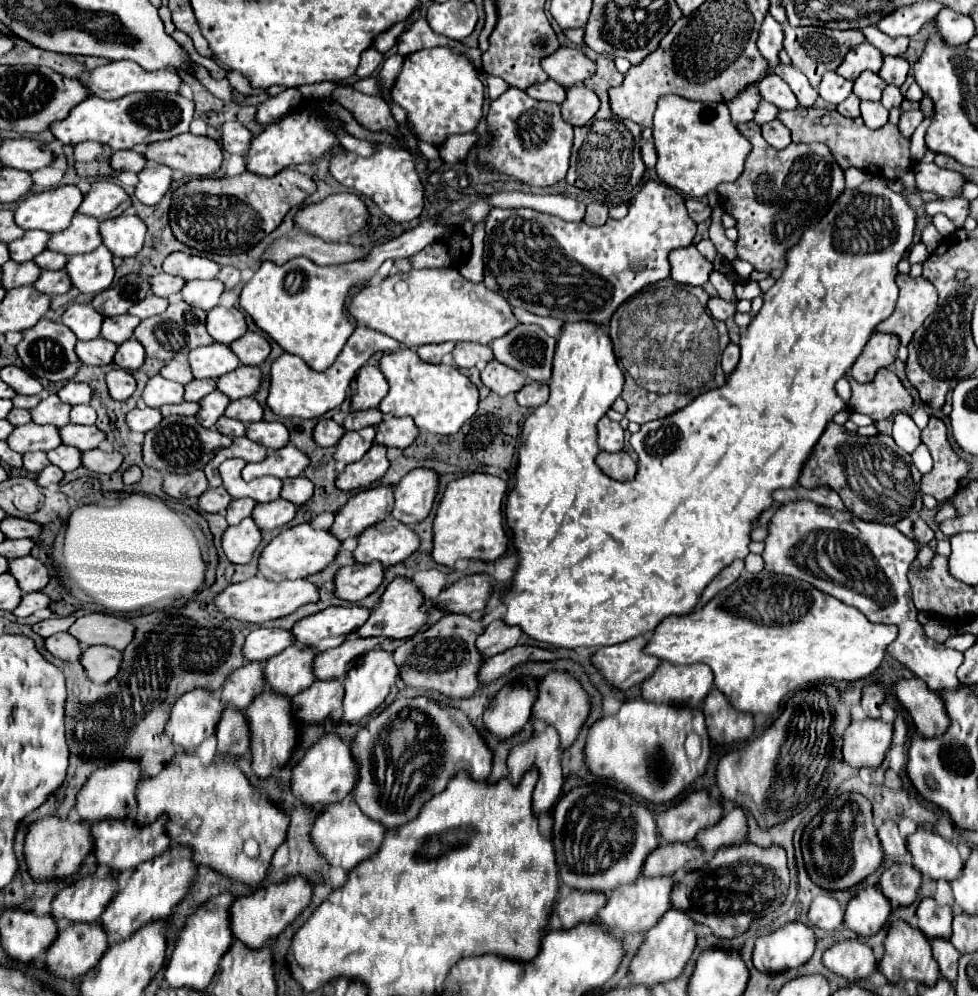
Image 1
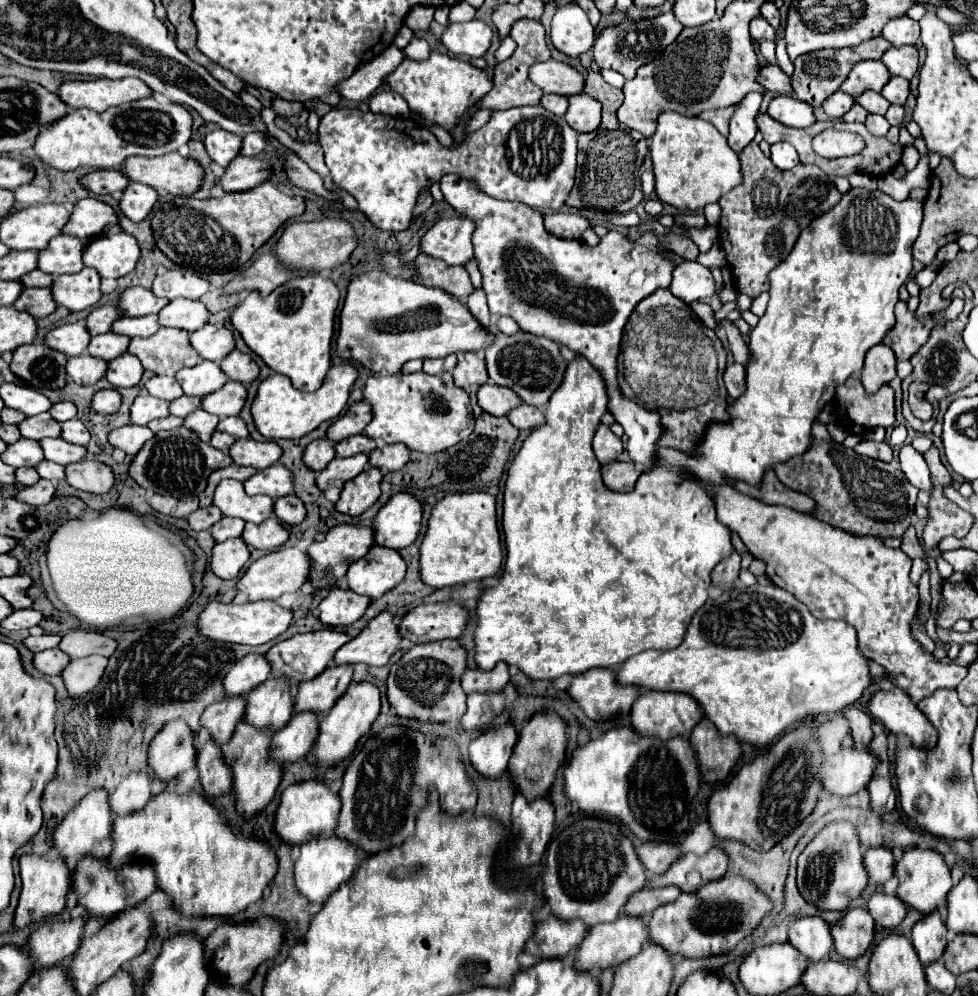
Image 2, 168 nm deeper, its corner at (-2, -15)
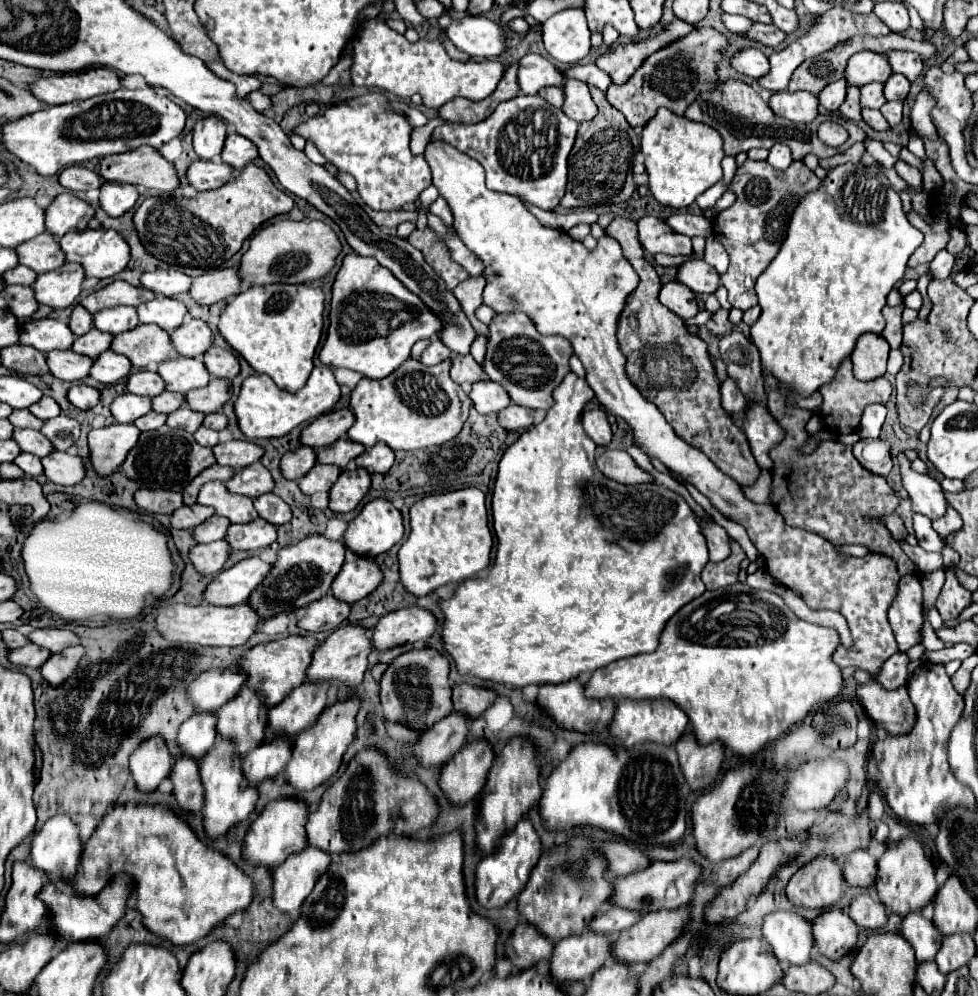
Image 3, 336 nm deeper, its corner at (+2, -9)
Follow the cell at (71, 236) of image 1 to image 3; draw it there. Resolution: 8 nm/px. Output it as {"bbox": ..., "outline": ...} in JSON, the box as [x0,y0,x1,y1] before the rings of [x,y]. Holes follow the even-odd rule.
{"bbox":[16,232,66,274],"outline":[[[50,232],[38,234],[36,238],[24,242],[22,246],[16,248],[16,252],[18,252],[20,264],[32,268],[38,274],[56,270],[66,262],[66,256],[62,254],[58,240]]]}

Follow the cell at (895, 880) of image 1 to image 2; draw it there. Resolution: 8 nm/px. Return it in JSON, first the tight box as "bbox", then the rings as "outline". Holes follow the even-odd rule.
{"bbox":[866,892,908,928],"outline":[[[882,892],[870,896],[866,910],[874,918],[874,922],[880,924],[882,928],[898,926],[908,912],[908,908],[902,908],[902,904],[898,904],[898,900],[894,900],[892,894],[882,894]]]}

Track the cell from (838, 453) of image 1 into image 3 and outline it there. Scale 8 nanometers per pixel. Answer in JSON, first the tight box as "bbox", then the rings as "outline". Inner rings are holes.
{"bbox":[764,376,922,578],"outline":[[[770,376],[764,382],[770,412],[786,430],[786,438],[770,450],[770,458],[774,460],[774,490],[770,494],[770,502],[786,518],[786,524],[812,530],[830,540],[832,544],[866,544],[870,552],[894,558],[898,562],[900,576],[914,574],[922,578],[922,572],[918,572],[918,568],[908,560],[908,556],[884,524],[884,516],[892,514],[900,504],[900,498],[896,496],[888,480],[866,470],[854,458],[850,446],[838,440],[822,440],[816,450],[804,454],[802,444],[810,440],[806,424],[812,418],[812,412],[798,406],[788,408],[778,388],[778,382]]]}

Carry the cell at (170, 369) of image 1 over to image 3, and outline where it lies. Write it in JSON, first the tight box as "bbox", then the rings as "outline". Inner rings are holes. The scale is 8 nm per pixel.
{"bbox":[128,370,164,396],"outline":[[[140,370],[136,374],[128,376],[128,392],[132,394],[140,394],[140,396],[158,396],[164,391],[164,382],[158,376],[158,372],[152,370]]]}

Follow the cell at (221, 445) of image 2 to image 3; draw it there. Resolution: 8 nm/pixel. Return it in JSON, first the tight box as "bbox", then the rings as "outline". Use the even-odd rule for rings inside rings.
{"bbox":[194,426,218,448],"outline":[[[200,426],[200,428],[196,430],[194,438],[196,438],[196,442],[202,444],[202,446],[210,446],[210,448],[212,448],[212,446],[218,444],[218,432],[216,432],[216,430],[210,430],[210,428],[206,428],[206,426]]]}

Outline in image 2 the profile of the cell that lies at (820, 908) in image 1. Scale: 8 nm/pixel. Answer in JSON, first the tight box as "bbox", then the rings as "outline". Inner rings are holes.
{"bbox":[788,916,832,962],"outline":[[[820,916],[798,918],[790,924],[788,942],[804,954],[810,962],[826,960],[828,952],[832,950],[830,940],[830,924],[824,922]]]}

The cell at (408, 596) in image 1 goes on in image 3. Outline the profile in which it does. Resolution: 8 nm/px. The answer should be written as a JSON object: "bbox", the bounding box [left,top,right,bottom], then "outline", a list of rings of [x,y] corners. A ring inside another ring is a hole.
{"bbox":[308,626,372,688],"outline":[[[342,626],[338,630],[334,630],[326,642],[322,642],[312,658],[312,664],[308,666],[308,682],[318,682],[318,680],[338,680],[342,684],[348,684],[352,688],[356,688],[362,682],[364,672],[368,670],[368,654],[372,652],[372,642],[368,636],[368,628],[364,626]]]}

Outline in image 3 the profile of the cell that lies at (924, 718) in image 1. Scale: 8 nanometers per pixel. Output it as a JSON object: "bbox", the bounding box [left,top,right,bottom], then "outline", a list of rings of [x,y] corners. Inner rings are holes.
{"bbox":[858,682,914,734],"outline":[[[878,682],[858,686],[858,700],[866,708],[872,722],[884,728],[888,734],[906,734],[914,728],[914,704],[906,694],[906,686],[886,690]]]}

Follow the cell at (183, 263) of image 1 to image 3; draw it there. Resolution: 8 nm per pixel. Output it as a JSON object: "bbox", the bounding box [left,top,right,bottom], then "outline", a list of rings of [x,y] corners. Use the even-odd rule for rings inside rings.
{"bbox":[140,268,192,296],"outline":[[[156,268],[152,272],[144,272],[140,282],[142,282],[144,288],[148,288],[148,290],[152,290],[156,294],[174,296],[174,294],[180,294],[180,292],[188,292],[192,278],[188,274],[178,272],[178,270]]]}

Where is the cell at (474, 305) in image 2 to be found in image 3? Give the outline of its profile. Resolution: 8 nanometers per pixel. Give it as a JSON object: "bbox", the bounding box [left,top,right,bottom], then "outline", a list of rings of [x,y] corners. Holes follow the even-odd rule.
{"bbox":[470,334,488,364],"outline":[[[478,334],[478,338],[474,340],[474,346],[470,346],[470,354],[474,356],[474,360],[476,360],[478,364],[482,364],[482,360],[484,360],[486,342],[488,342],[488,338],[486,338],[484,334]]]}

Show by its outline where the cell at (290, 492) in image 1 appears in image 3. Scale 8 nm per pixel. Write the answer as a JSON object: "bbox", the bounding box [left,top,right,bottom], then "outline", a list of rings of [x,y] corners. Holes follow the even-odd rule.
{"bbox":[254,492,292,526],"outline":[[[268,492],[268,494],[262,494],[260,498],[254,500],[254,508],[258,510],[258,514],[268,520],[270,524],[274,526],[280,526],[280,524],[286,524],[292,520],[292,510],[290,506],[276,494]]]}

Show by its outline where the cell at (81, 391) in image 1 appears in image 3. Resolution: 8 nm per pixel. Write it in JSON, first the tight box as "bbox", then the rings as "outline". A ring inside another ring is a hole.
{"bbox":[30,396,60,420],"outline":[[[44,396],[40,402],[36,402],[34,406],[30,406],[30,412],[32,412],[34,416],[42,418],[42,420],[50,420],[50,418],[54,418],[54,416],[60,414],[60,406],[56,404],[56,400]]]}

